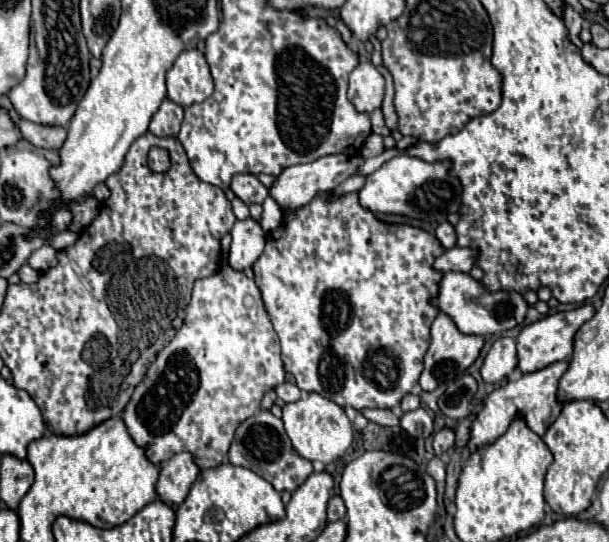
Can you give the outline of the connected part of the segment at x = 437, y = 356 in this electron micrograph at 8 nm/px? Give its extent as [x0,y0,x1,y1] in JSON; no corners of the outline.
[419,313,485,391]

